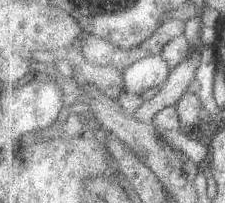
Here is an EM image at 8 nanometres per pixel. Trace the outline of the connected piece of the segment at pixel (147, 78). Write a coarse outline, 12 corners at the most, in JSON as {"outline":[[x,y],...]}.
{"outline":[[163,53],[145,57],[124,73],[127,91],[144,95],[168,81]]}

